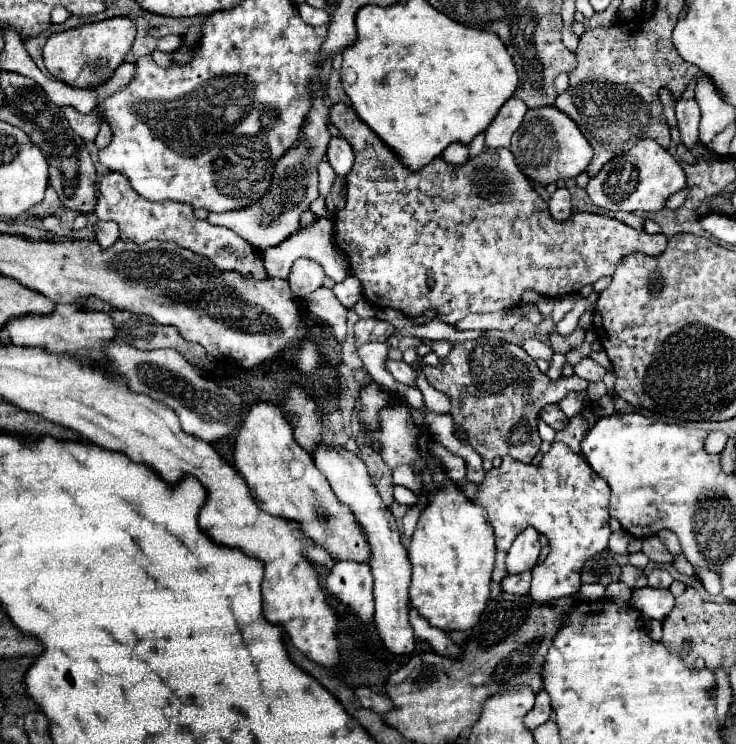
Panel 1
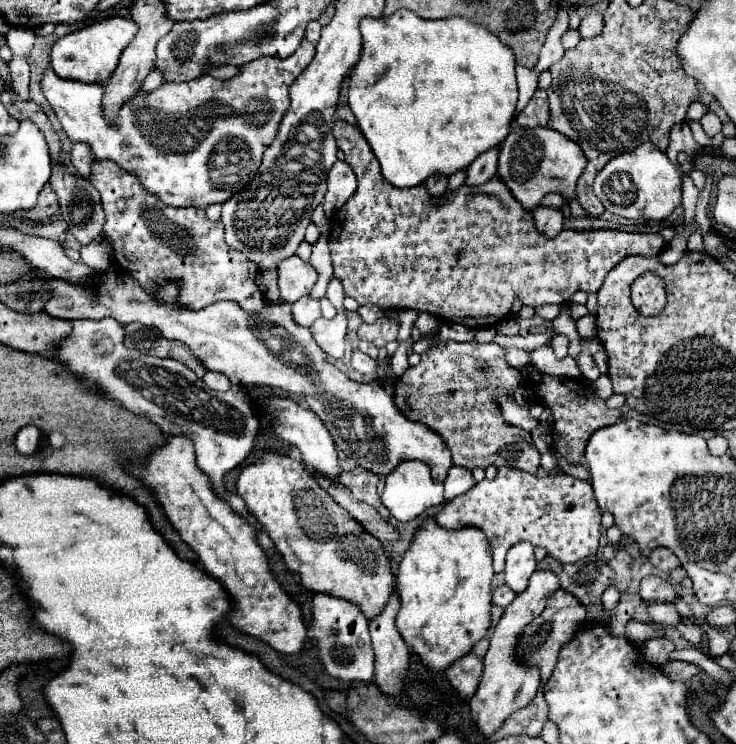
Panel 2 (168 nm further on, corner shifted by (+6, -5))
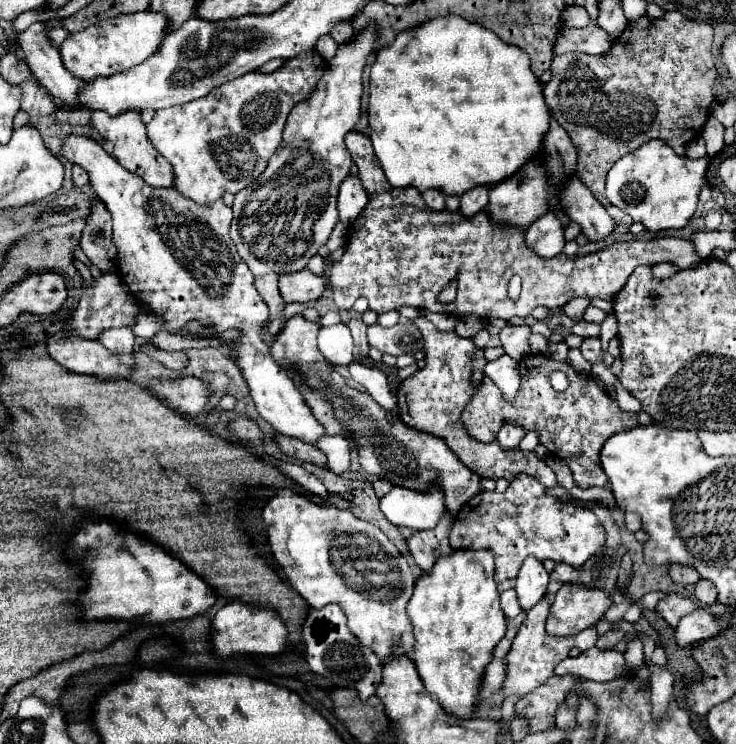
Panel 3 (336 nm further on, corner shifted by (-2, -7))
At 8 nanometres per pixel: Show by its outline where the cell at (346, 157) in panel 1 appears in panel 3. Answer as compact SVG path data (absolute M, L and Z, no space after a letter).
M357 176L345 178L339 188L339 200L337 200L339 222L343 226L351 226L355 222L355 218L363 212L367 202L369 202L369 198L367 198L367 192L363 190L359 178Z

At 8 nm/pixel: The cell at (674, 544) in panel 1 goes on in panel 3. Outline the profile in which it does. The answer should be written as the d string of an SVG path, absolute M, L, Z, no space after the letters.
M679 564L669 568L669 576L677 584L697 584L701 580L701 576L691 566L679 566Z

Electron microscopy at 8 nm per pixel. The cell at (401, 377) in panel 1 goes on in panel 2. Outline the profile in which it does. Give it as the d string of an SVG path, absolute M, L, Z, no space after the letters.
M353 352L353 358L351 358L351 366L361 372L361 374L375 374L377 372L377 360L369 358L367 354L363 352Z

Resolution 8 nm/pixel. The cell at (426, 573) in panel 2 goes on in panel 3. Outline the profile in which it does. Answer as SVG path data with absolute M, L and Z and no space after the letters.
M455 550L447 558L439 558L433 570L415 582L413 598L407 606L407 614L413 624L415 650L413 662L427 688L427 692L439 700L443 712L461 720L473 718L481 680L487 664L493 660L493 650L505 636L505 614L499 606L499 592L493 580L493 554L491 550Z

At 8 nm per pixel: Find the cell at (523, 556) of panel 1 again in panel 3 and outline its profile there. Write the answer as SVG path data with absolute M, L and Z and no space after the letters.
M527 558L517 576L517 598L521 610L531 610L545 594L547 594L549 574L545 572L543 564L535 558Z

